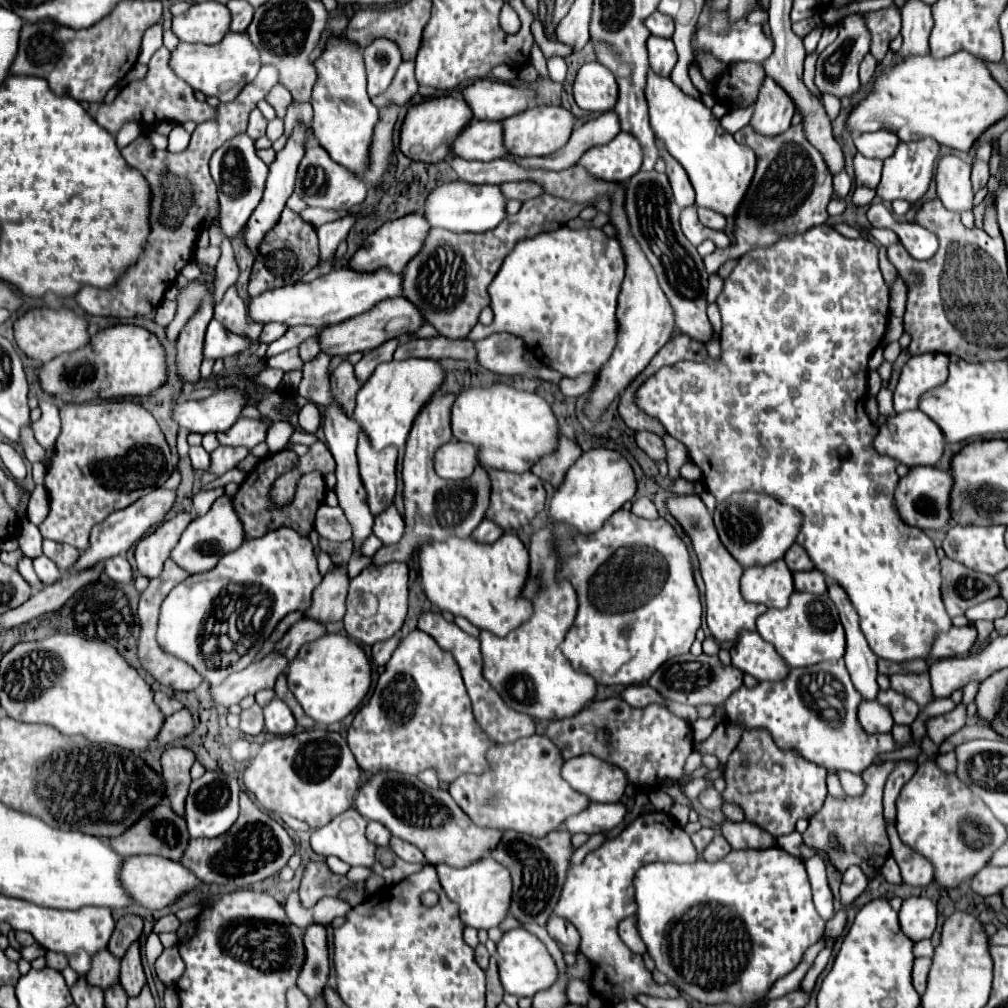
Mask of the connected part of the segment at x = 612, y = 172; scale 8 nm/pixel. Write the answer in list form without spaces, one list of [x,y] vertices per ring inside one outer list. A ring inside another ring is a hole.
[[[618,133],[610,143],[588,149],[576,165],[584,167],[594,179],[624,185],[640,171],[642,147],[632,135]]]

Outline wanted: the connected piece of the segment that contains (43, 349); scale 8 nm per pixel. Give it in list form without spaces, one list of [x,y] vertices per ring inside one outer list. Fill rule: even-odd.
[[[40,307],[40,309],[30,309],[24,317],[20,317],[14,323],[14,337],[18,347],[38,365],[44,365],[52,361],[54,357],[62,353],[72,353],[90,343],[88,335],[88,323],[80,315],[76,315],[72,309],[60,307],[60,309],[50,309],[50,307]]]

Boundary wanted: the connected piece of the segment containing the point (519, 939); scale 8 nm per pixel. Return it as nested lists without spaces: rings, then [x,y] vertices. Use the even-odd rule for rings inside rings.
[[[512,929],[498,941],[498,971],[506,993],[516,997],[534,997],[538,991],[552,987],[558,979],[558,969],[544,943],[526,929]]]

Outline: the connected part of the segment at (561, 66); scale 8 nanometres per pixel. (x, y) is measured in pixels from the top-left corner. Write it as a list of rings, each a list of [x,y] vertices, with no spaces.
[[[562,57],[548,59],[548,73],[550,73],[552,81],[562,83],[566,79],[566,71],[568,71],[568,65],[566,65],[566,61]]]

